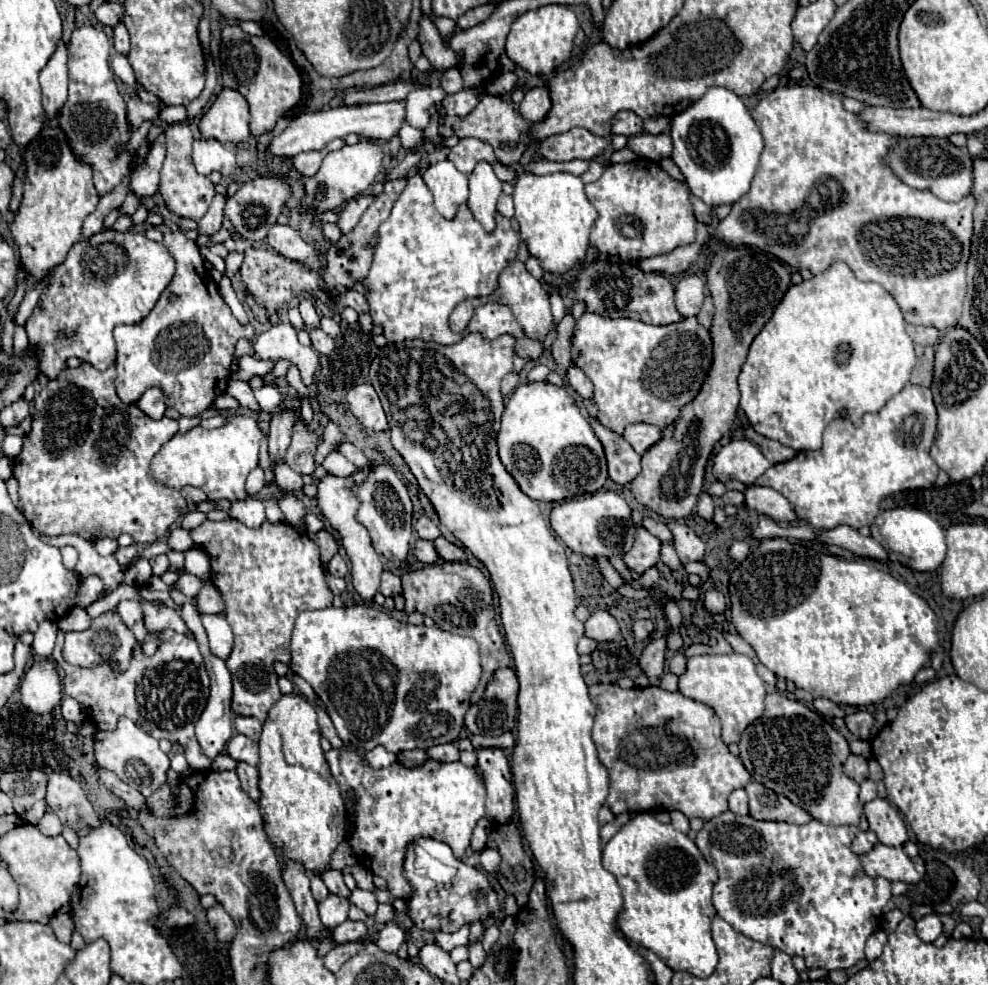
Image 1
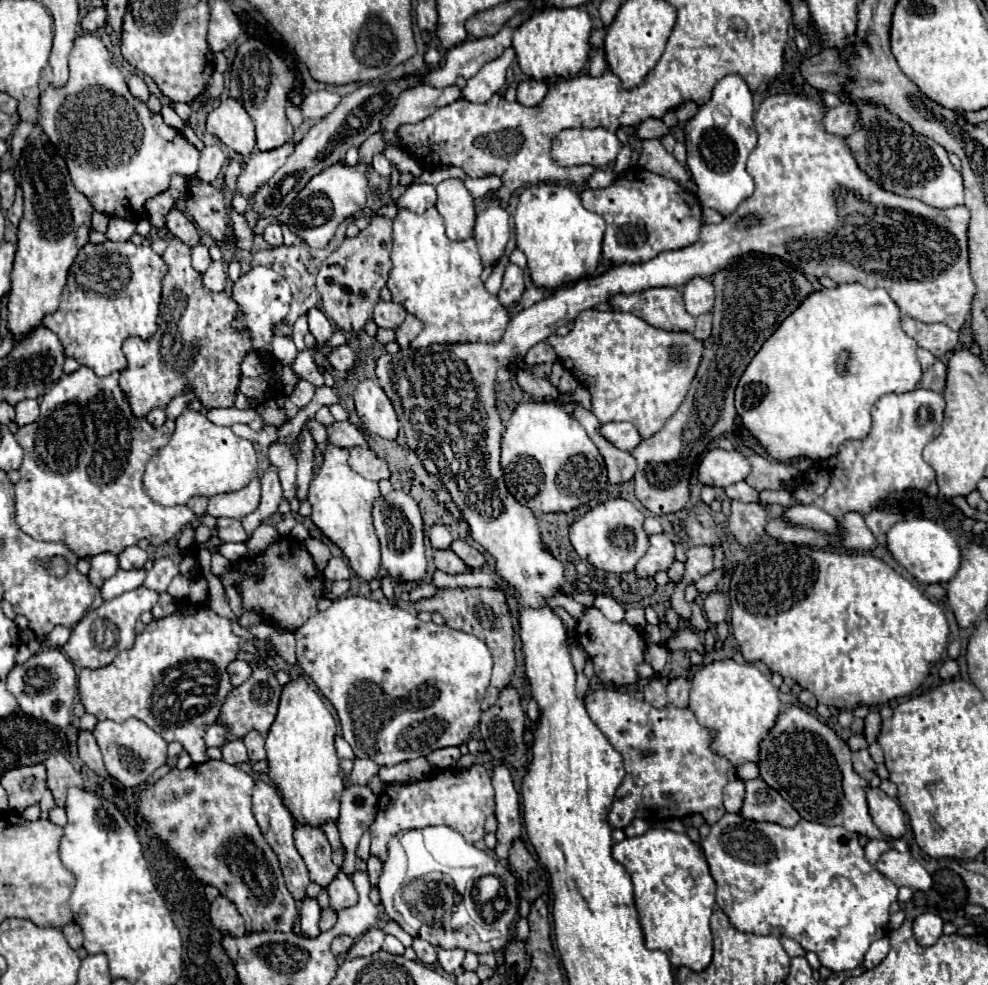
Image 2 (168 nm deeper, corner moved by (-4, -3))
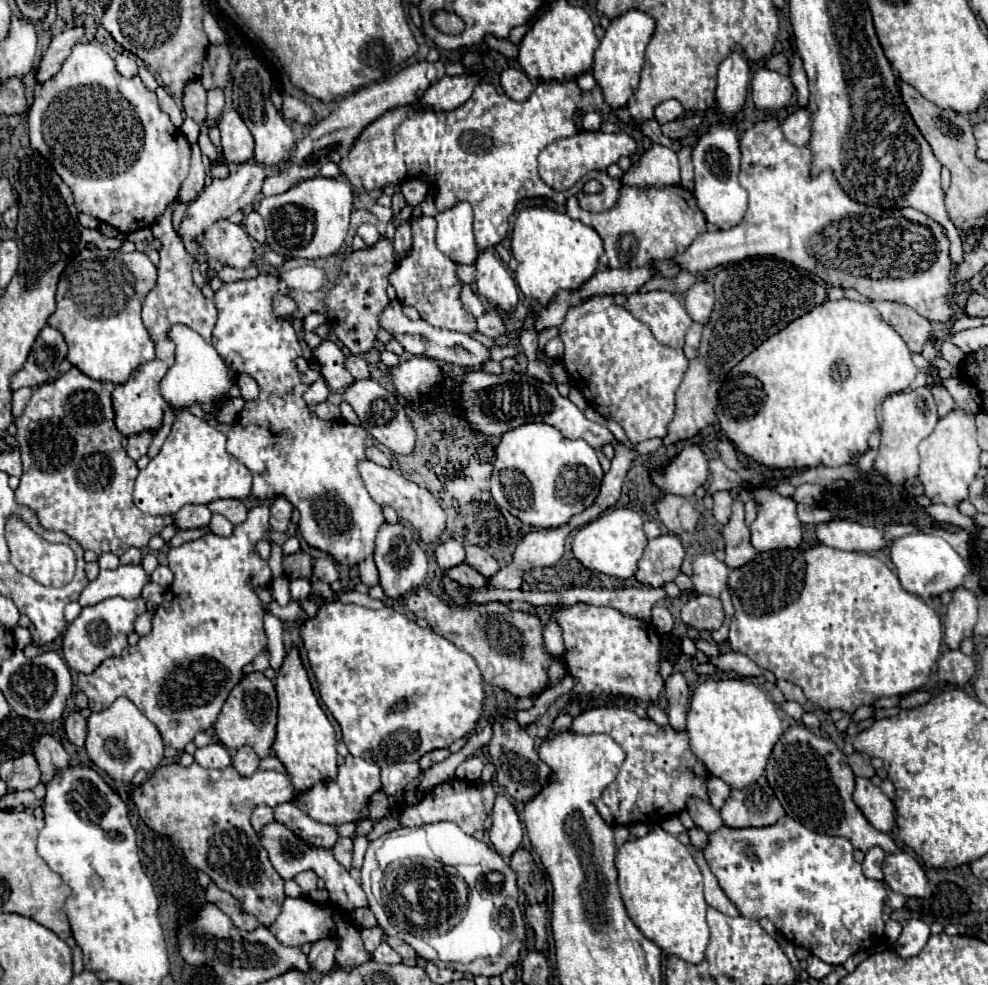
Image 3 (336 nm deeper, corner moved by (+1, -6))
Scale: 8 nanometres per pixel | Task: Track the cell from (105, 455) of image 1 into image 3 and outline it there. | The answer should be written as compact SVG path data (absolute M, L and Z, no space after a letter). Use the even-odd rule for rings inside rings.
M71 367L57 381L37 387L25 413L15 419L15 437L21 447L23 463L21 483L15 491L17 503L35 511L43 529L63 531L83 549L91 549L97 555L107 551L121 555L127 547L141 549L153 535L173 523L171 515L145 515L133 505L131 495L139 467L127 455L127 437L121 435L115 425L115 411L111 403L113 389L115 385L111 381L95 381L83 375L77 367Z

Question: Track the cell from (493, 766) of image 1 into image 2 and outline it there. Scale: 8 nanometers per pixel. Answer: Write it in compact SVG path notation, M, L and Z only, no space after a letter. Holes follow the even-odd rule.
M504 764L494 768L492 786L496 790L496 820L498 820L498 830L496 830L498 842L494 852L502 862L506 862L512 842L522 834L522 822L520 822L518 792L514 790L512 776Z

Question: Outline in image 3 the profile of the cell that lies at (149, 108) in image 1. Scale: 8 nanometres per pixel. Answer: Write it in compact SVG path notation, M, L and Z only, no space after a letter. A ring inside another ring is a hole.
M129 53L129 55L119 55L119 57L117 57L117 71L119 71L123 77L127 77L127 79L139 75L139 67L137 67L135 57L133 57L131 53Z

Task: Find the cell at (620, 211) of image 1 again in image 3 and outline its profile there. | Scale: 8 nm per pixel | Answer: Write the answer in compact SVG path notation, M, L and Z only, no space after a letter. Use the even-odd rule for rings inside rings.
M621 185L617 205L601 213L585 211L579 207L577 197L569 197L567 215L591 225L599 233L605 245L605 251L601 255L601 263L605 267L629 269L629 267L649 265L651 261L655 261L659 265L659 275L665 277L673 277L679 273L679 269L671 265L669 259L677 253L683 253L693 243L693 239L707 229L705 215L699 211L693 193L679 185L663 189L659 187L641 189L641 187Z

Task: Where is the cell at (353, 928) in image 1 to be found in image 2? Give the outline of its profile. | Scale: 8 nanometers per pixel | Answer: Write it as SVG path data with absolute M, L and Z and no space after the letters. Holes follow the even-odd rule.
M336 936L330 944L330 950L334 956L342 956L352 948L352 944L354 944L354 940L350 936Z

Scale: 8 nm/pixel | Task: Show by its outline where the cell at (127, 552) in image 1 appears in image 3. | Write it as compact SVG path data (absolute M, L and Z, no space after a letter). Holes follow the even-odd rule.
M129 547L119 559L121 559L121 565L139 565L141 563L141 551L135 547Z

